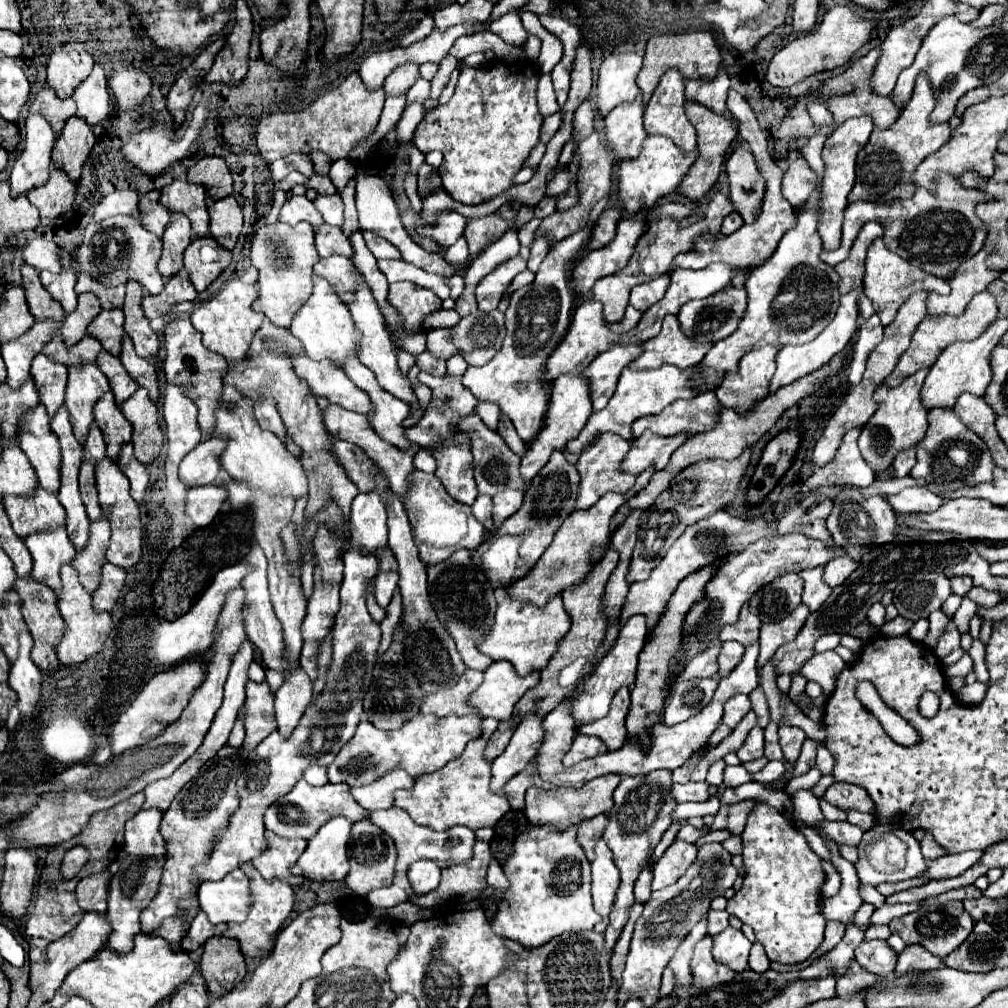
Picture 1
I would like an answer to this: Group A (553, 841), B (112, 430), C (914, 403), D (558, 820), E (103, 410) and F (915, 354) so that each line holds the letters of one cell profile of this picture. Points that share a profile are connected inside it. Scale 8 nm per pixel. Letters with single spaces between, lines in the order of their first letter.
A
B E
C
D
F

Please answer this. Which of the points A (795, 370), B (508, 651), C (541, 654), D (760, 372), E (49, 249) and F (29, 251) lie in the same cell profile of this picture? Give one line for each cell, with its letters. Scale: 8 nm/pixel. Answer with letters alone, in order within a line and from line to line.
A
B C
D
E F

